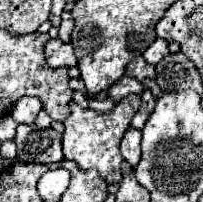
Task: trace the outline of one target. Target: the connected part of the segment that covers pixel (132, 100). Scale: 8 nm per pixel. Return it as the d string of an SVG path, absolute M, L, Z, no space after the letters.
M126 95L114 109L100 113L90 108L82 108L73 103L70 105L71 113L64 121L64 133L62 133L62 151L66 159L74 159L80 169L96 169L106 183L120 183L122 173L120 173L120 139L122 133L130 127L130 121L134 113L140 109L140 95Z

